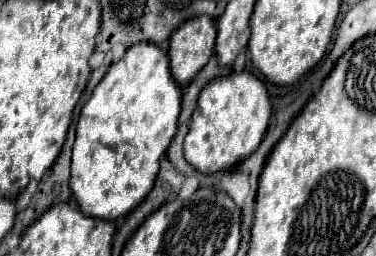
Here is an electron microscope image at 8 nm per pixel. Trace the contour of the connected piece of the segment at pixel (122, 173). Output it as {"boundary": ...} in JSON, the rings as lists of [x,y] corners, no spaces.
{"boundary":[[[149,41],[137,43],[127,49],[123,59],[109,67],[107,75],[101,79],[101,83],[95,87],[93,95],[81,109],[81,117],[77,123],[77,139],[73,145],[69,185],[79,209],[85,215],[115,221],[117,217],[127,215],[147,197],[147,193],[153,189],[159,161],[167,153],[167,147],[177,133],[179,111],[181,91],[177,81],[171,77],[169,57],[159,45],[153,45]]]}

